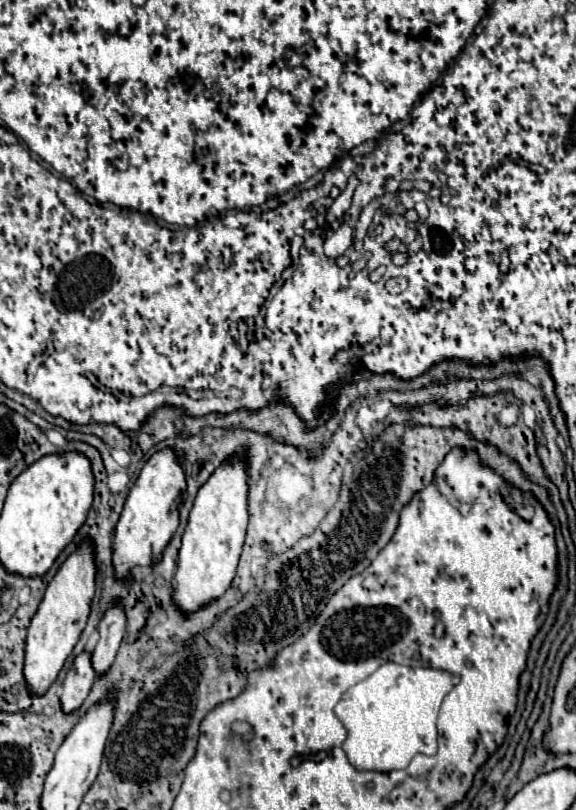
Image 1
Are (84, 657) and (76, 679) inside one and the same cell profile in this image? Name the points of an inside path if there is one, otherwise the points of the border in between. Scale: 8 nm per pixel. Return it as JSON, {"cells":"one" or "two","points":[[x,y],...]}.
{"cells":"one","points":[[88,680]]}

